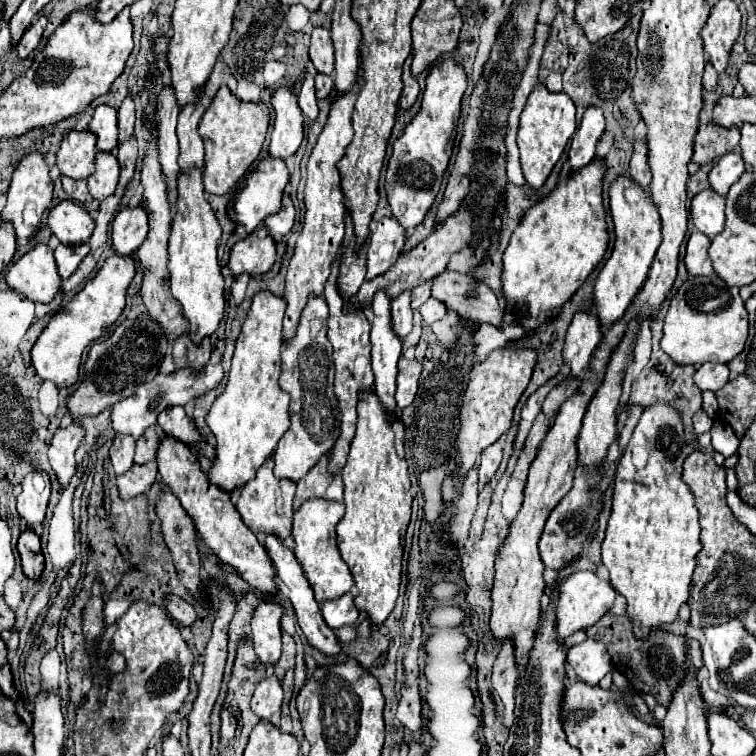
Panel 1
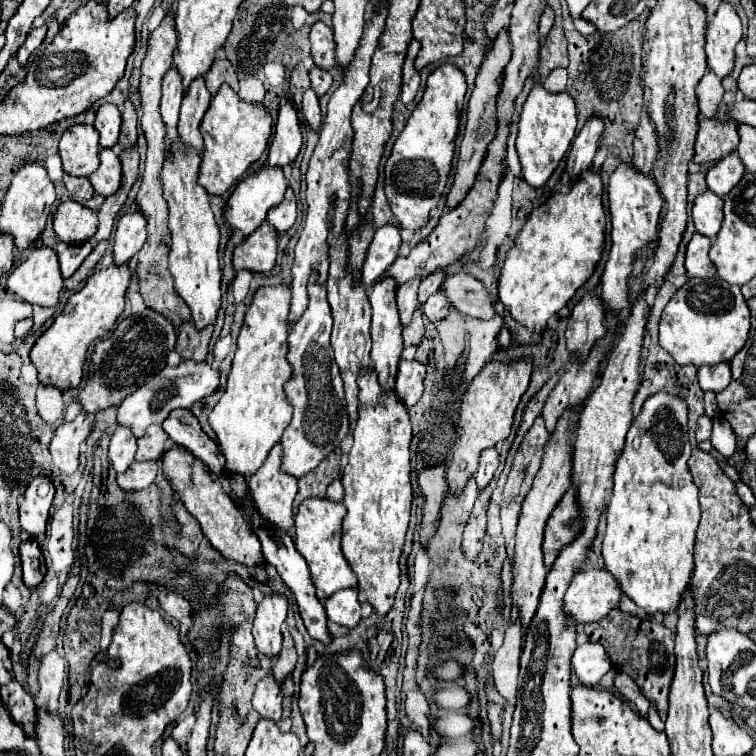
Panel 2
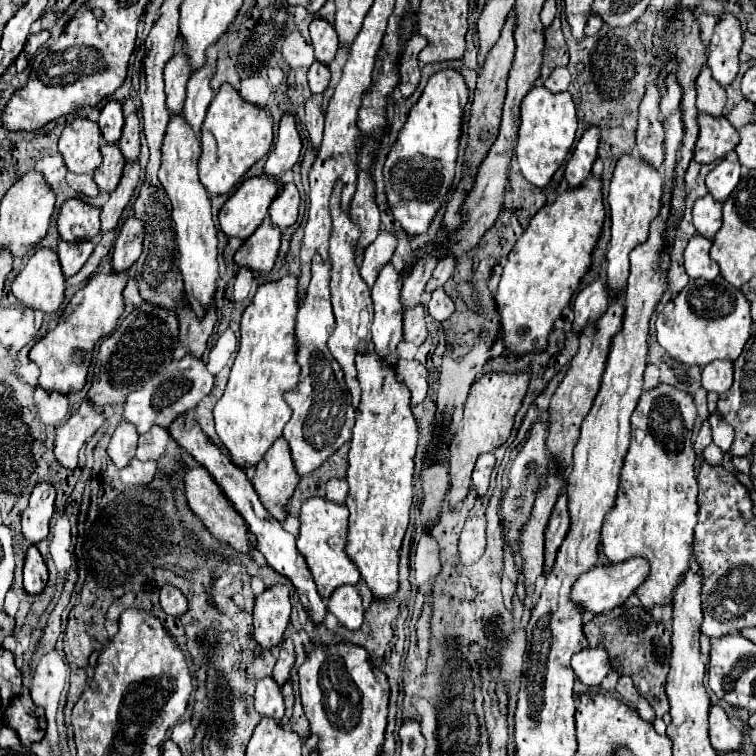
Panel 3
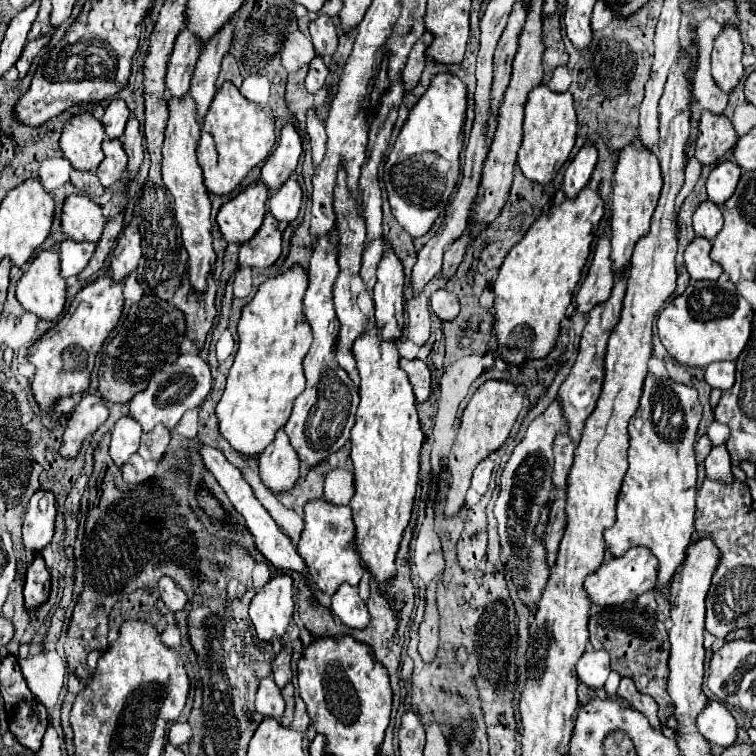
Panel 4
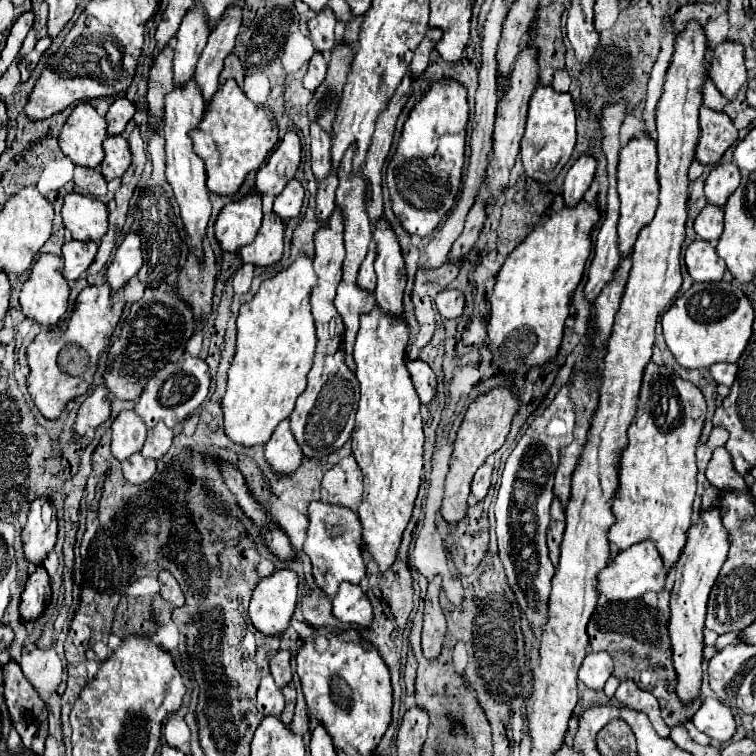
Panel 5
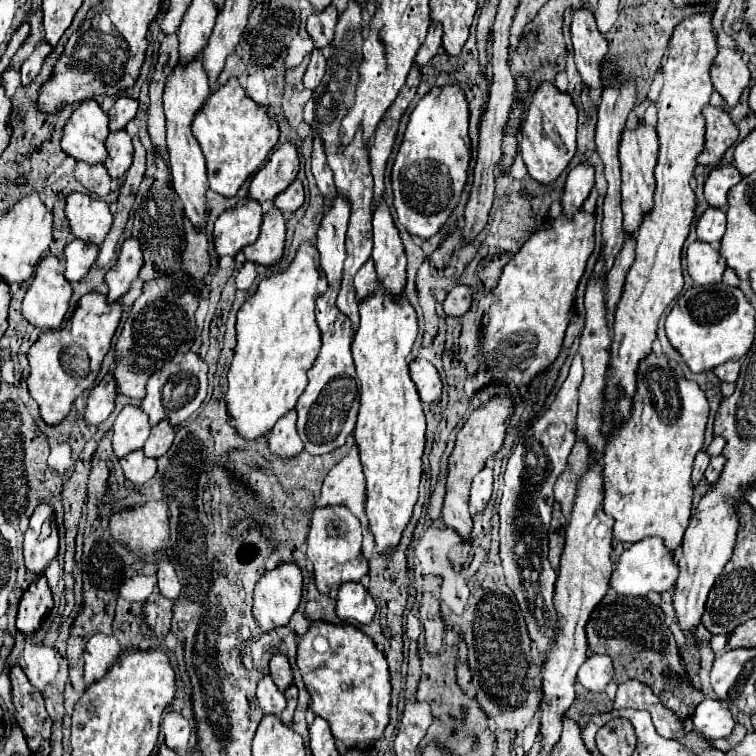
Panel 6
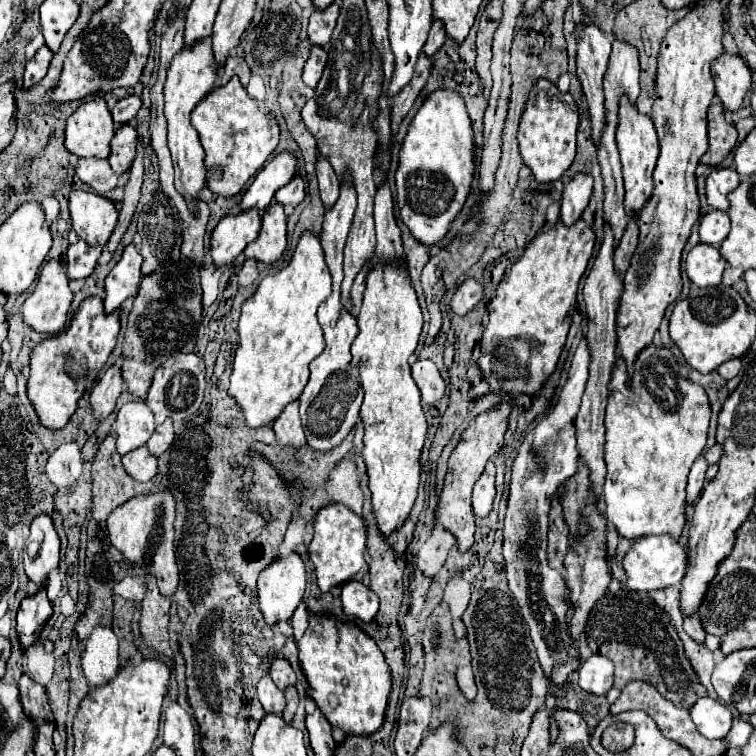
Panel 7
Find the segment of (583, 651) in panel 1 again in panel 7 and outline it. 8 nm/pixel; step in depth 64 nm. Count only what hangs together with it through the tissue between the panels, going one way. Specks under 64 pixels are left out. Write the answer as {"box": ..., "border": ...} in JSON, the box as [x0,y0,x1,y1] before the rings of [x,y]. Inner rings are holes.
{"box":[578,656,614,696],"border":[[[590,656],[578,670],[578,686],[590,694],[602,696],[612,688],[614,666],[604,656]]]}

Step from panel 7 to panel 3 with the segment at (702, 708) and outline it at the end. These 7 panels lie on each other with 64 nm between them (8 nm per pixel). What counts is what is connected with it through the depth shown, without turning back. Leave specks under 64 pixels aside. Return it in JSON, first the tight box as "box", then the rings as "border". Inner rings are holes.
{"box":[708,706,744,752],"border":[[[710,706],[708,722],[710,722],[710,742],[716,752],[740,750],[744,742],[744,734],[730,722],[722,706]]]}

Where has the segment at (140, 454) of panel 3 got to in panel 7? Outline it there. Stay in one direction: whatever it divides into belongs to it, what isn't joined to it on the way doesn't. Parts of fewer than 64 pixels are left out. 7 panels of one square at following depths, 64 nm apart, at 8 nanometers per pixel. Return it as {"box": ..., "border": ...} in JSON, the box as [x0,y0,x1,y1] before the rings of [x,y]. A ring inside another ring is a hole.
{"box":[146,420,174,456],"border":[[[166,420],[164,424],[156,426],[156,430],[146,446],[150,448],[150,452],[154,456],[160,456],[172,442],[174,442],[174,426],[172,426],[172,420]]]}

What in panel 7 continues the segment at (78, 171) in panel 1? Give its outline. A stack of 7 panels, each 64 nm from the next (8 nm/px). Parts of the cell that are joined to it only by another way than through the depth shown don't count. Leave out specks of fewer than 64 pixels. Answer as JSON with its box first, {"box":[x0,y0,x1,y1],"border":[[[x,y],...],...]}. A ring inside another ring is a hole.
{"box":[66,96,116,158],"border":[[[94,96],[68,118],[66,148],[78,156],[108,158],[114,132],[116,126],[106,100]]]}

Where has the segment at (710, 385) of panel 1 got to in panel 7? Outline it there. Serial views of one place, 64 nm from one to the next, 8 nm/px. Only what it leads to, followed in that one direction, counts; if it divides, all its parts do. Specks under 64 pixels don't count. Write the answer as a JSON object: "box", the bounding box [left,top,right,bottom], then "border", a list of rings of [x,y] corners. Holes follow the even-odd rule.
{"box":[718,360,740,380],"border":[[[728,360],[728,362],[724,362],[724,364],[718,368],[718,374],[720,374],[722,378],[726,378],[726,380],[734,378],[738,372],[740,372],[740,360]]]}

